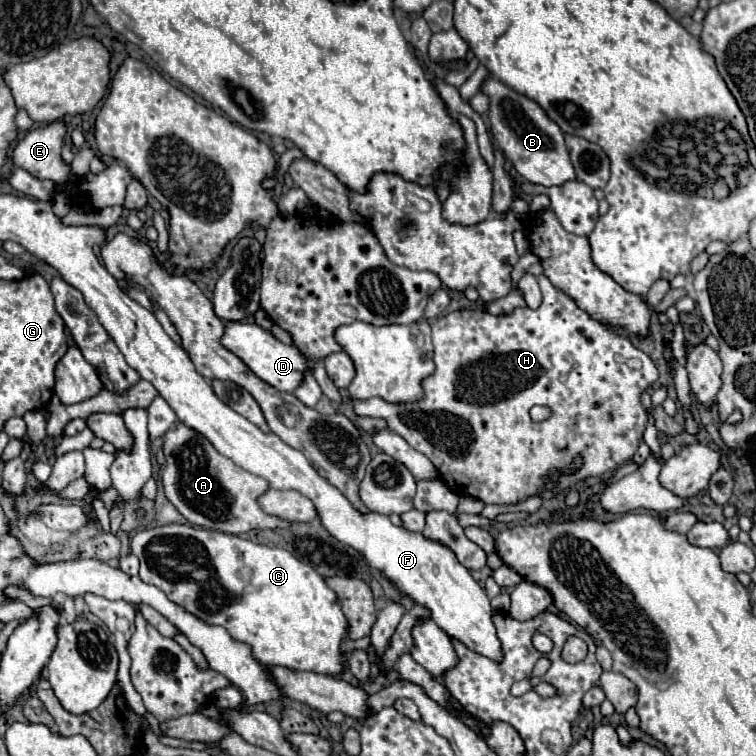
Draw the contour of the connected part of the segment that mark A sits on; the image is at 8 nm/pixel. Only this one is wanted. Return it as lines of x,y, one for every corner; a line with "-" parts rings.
177,424
165,434
163,452
167,460
161,476
165,496
187,518
189,524
225,534
291,528
291,522
271,516
259,506
259,496
269,490
269,482
243,470
227,456
215,452
211,442
203,434
187,428
185,424

